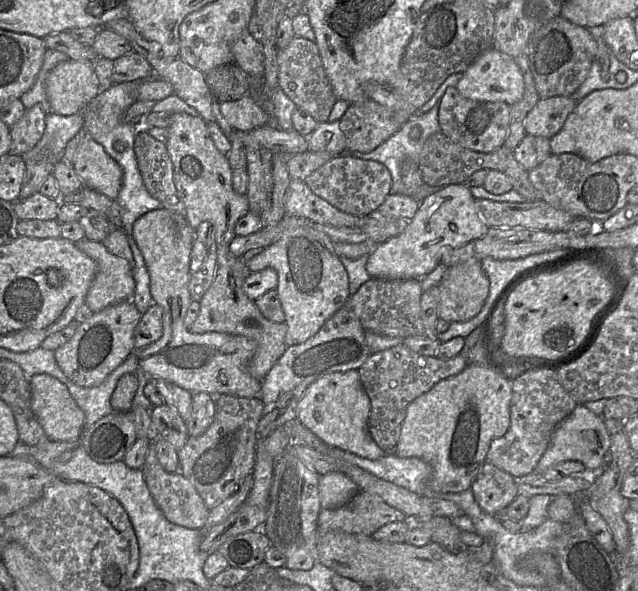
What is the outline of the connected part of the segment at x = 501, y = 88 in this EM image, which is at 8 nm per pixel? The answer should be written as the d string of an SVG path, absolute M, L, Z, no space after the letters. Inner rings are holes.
M491 47L482 53L464 72L455 86L460 94L470 100L504 102L509 106L520 101L524 94L524 79L515 60Z

